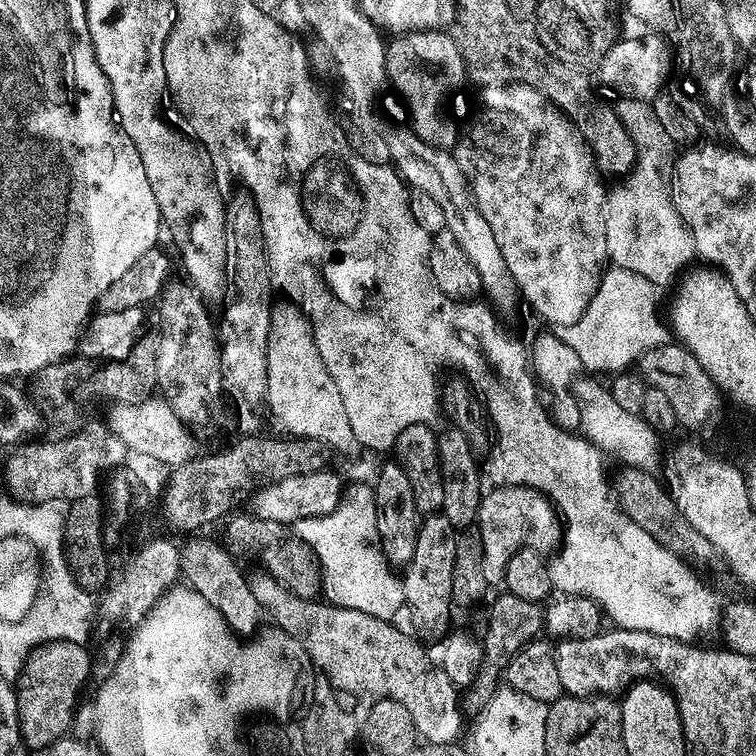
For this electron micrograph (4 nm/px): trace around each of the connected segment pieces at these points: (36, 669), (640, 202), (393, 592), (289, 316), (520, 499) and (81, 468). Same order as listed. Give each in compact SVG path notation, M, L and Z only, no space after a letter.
M69 640L53 641L36 648L28 656L24 669L14 681L25 749L36 752L50 747L73 731L72 715L76 712L76 699L88 675L94 672L94 656L88 650L85 645L74 644Z
M627 98L617 101L614 104L617 116L639 152L634 169L627 175L628 182L613 192L611 189L603 205L607 259L615 267L630 270L646 278L646 282L656 285L657 289L664 290L667 284L676 284L681 279L682 273L689 267L687 264L696 256L692 235L672 201L669 181L666 176L664 180L660 173L664 156L656 152L656 148L666 147L670 142L670 135L664 129L664 123L654 114L649 101Z
M363 487L362 494L345 497L341 514L346 520L321 518L319 520L297 520L294 528L301 540L312 550L318 561L318 577L322 585L322 596L329 604L338 608L360 610L379 620L391 621L396 611L405 607L404 581L396 576L380 545L380 537L370 534L369 522L377 518L373 489Z
M283 303L273 307L270 318L264 391L266 412L272 415L276 432L285 437L345 441L352 433L350 422L344 417L342 394L338 394L338 386L334 386L334 378L330 378L330 370L322 362L322 354L318 354L312 325L295 305Z
M496 486L493 492L485 491L480 497L475 531L482 546L482 578L490 586L504 583L504 561L519 548L531 545L543 532L557 531L558 516L553 505L541 493L526 488Z
M85 423L73 436L64 440L49 439L49 444L34 444L16 452L8 460L12 484L21 499L37 502L62 500L71 502L86 498L97 491L96 483L103 472L116 468L129 455L122 438L112 433L107 423Z

